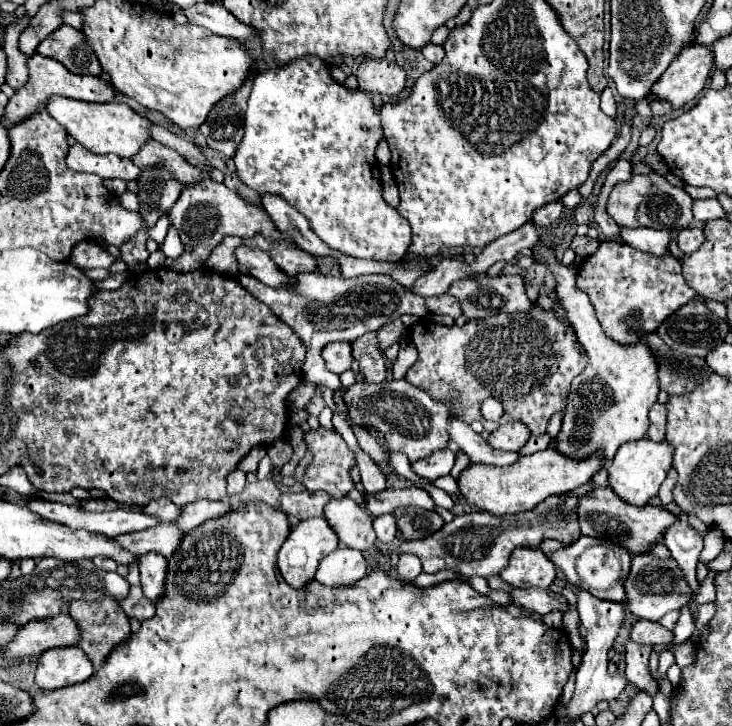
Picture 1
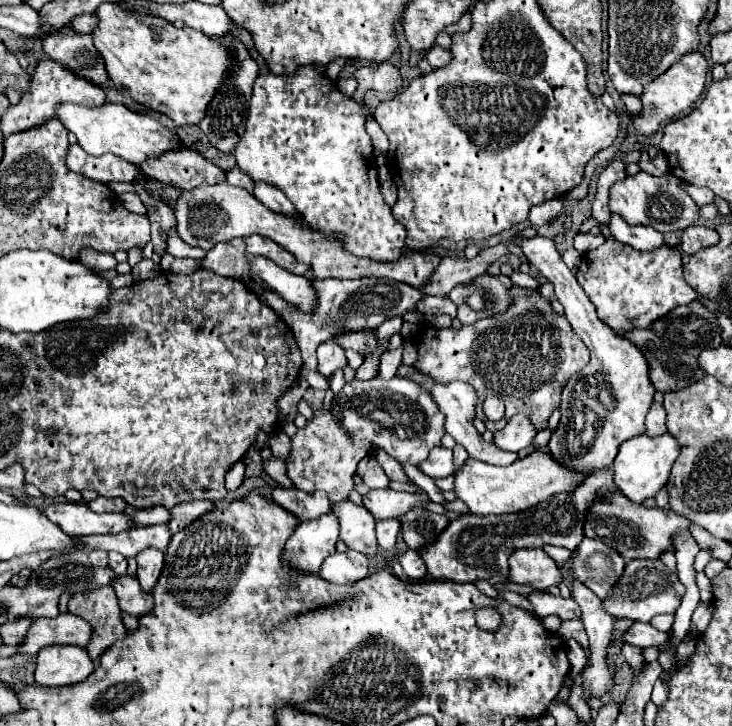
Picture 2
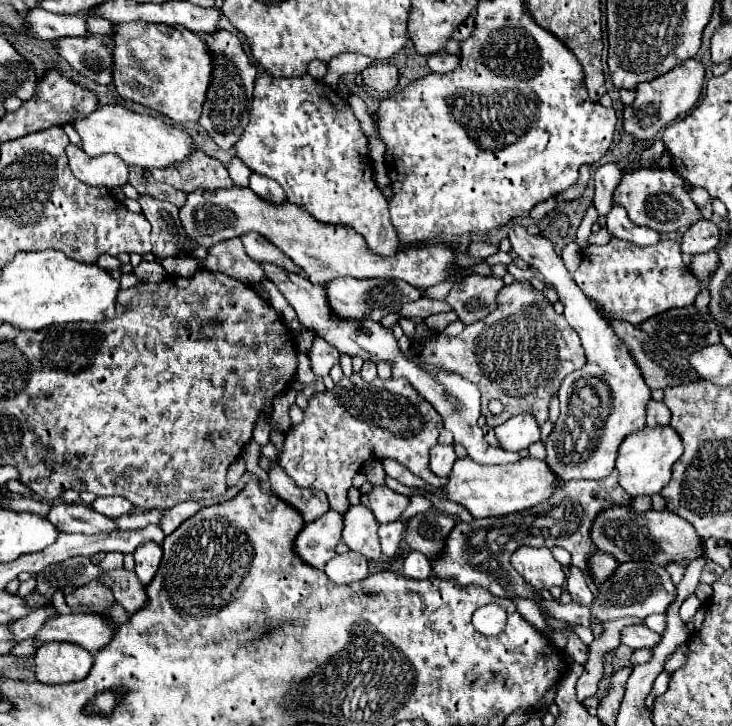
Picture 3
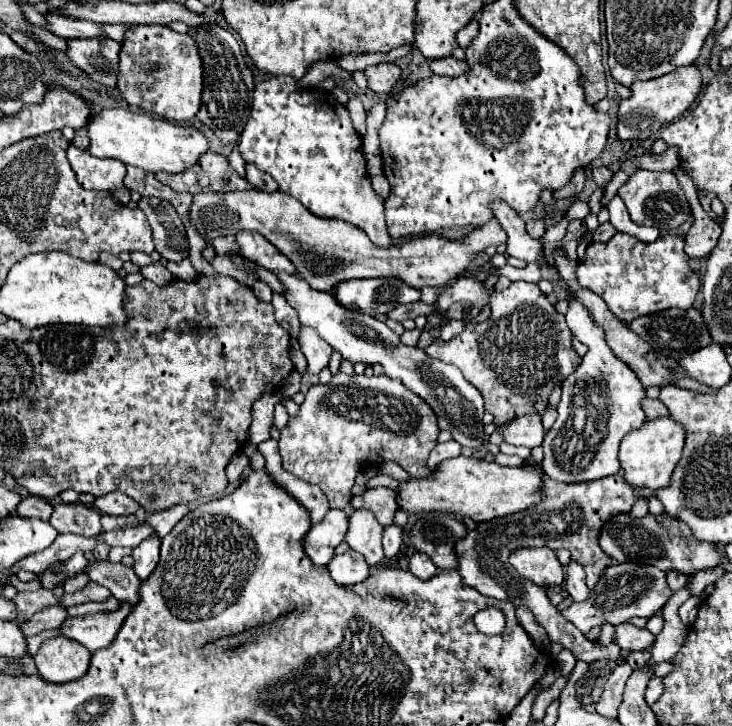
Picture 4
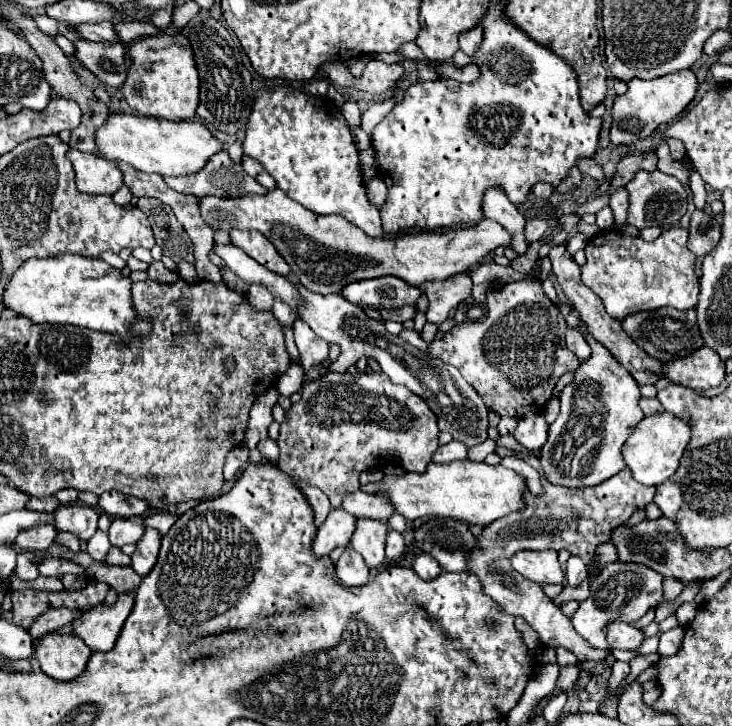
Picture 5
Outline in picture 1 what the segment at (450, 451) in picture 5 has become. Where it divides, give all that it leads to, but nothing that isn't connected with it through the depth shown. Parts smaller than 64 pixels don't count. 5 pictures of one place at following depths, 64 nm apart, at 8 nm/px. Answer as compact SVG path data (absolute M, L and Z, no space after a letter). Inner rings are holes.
M448 448L446 450L436 450L428 458L418 460L418 462L412 462L412 470L418 476L430 480L430 482L434 482L440 476L450 474L452 466L454 466L454 454Z

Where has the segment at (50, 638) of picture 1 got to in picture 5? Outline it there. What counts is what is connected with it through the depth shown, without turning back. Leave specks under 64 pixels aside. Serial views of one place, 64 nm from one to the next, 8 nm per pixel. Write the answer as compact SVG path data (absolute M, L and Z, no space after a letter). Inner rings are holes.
M134 590L118 594L118 600L114 604L100 604L84 612L80 620L74 620L74 634L80 636L92 652L104 652L110 650L118 634L132 612L134 606Z

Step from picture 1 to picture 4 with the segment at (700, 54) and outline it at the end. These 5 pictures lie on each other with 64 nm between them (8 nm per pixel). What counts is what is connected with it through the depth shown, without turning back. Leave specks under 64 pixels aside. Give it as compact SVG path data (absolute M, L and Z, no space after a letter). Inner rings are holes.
M696 66L678 68L676 72L672 72L668 76L660 76L656 80L646 80L646 82L636 80L630 86L632 96L626 100L620 100L616 136L620 140L646 140L652 134L652 130L656 134L666 124L680 118L694 104L698 92L700 92L700 86L702 86L702 76Z

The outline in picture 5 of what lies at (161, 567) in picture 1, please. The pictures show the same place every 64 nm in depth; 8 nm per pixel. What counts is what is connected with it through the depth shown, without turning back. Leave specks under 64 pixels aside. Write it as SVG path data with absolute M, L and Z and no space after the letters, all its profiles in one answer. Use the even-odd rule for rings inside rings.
M146 526L146 532L138 540L136 552L132 554L132 568L136 570L136 574L146 576L152 570L152 566L156 564L158 550L160 550L160 540L162 540L162 534L158 530Z

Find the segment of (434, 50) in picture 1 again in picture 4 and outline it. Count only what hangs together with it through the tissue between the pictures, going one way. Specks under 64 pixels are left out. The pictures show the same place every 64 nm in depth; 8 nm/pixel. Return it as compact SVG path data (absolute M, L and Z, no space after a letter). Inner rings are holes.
M448 56L440 60L432 60L430 70L438 76L462 76L462 74L468 74L468 64L462 60L456 60L454 56Z

